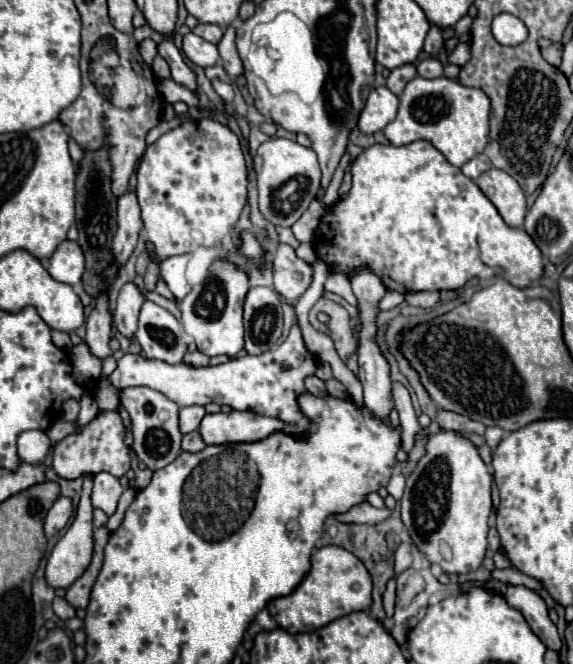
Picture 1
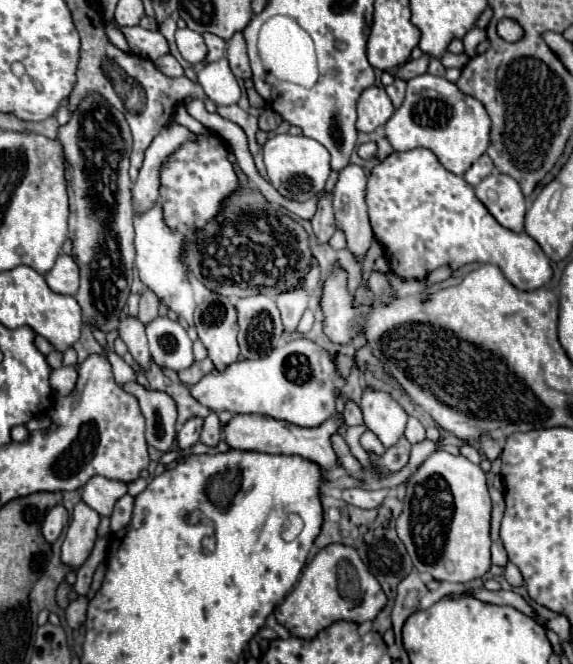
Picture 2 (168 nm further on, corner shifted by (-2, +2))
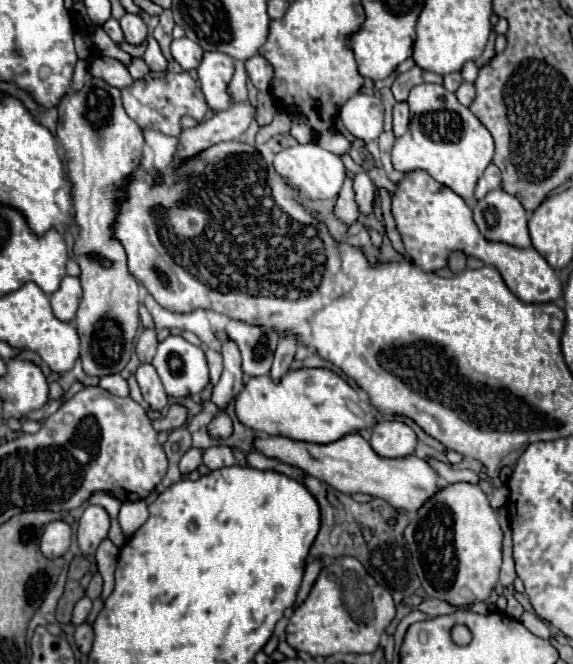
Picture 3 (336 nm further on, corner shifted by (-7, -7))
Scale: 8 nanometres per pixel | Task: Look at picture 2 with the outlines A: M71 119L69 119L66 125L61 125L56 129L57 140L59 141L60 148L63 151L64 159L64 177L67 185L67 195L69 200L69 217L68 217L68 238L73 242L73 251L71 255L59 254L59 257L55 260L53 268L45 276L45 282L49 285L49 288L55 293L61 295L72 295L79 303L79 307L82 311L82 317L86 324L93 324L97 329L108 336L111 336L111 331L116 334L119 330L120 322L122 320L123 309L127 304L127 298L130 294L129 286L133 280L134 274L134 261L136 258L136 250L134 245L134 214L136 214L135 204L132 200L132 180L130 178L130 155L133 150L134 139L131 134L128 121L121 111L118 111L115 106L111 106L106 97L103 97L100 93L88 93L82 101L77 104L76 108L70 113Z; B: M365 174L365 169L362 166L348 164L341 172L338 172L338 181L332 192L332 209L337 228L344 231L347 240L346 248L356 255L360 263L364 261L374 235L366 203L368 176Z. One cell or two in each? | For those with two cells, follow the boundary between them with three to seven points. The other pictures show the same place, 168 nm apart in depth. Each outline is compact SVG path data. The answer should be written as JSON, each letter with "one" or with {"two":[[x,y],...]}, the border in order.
{"A":{"two":[[71,255],[79,272],[79,286],[75,296]]},"B":"one"}

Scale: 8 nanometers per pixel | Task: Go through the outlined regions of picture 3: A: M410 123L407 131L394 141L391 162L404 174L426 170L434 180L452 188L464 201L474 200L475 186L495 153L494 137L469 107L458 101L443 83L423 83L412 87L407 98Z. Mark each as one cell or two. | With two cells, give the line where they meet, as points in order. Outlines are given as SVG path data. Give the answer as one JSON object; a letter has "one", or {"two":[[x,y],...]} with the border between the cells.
{"A":"one"}

